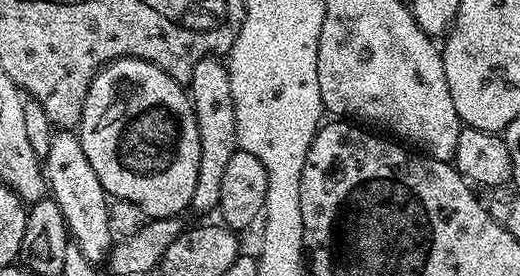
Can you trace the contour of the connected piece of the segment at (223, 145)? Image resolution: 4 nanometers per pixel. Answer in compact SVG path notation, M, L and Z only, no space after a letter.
M212 57L203 59L197 63L197 69L193 71L193 77L189 84L189 94L193 113L197 117L197 137L201 137L201 161L197 169L197 185L193 189L190 210L214 212L221 201L221 181L224 180L224 172L228 162L232 160L235 151L239 150L237 141L237 109L233 105L233 89L231 88L231 75L227 72L226 62Z

